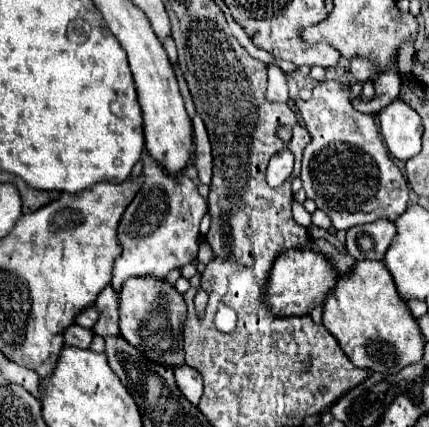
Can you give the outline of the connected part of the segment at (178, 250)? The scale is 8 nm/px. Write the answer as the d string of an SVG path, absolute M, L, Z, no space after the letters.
M147 154L143 156L143 174L145 182L123 212L117 228L121 254L115 260L111 280L117 296L127 278L165 278L173 268L191 264L199 248L199 222L207 214L205 200L199 196L197 186L187 176L169 178L163 168L159 168L159 164L155 164L155 160Z

